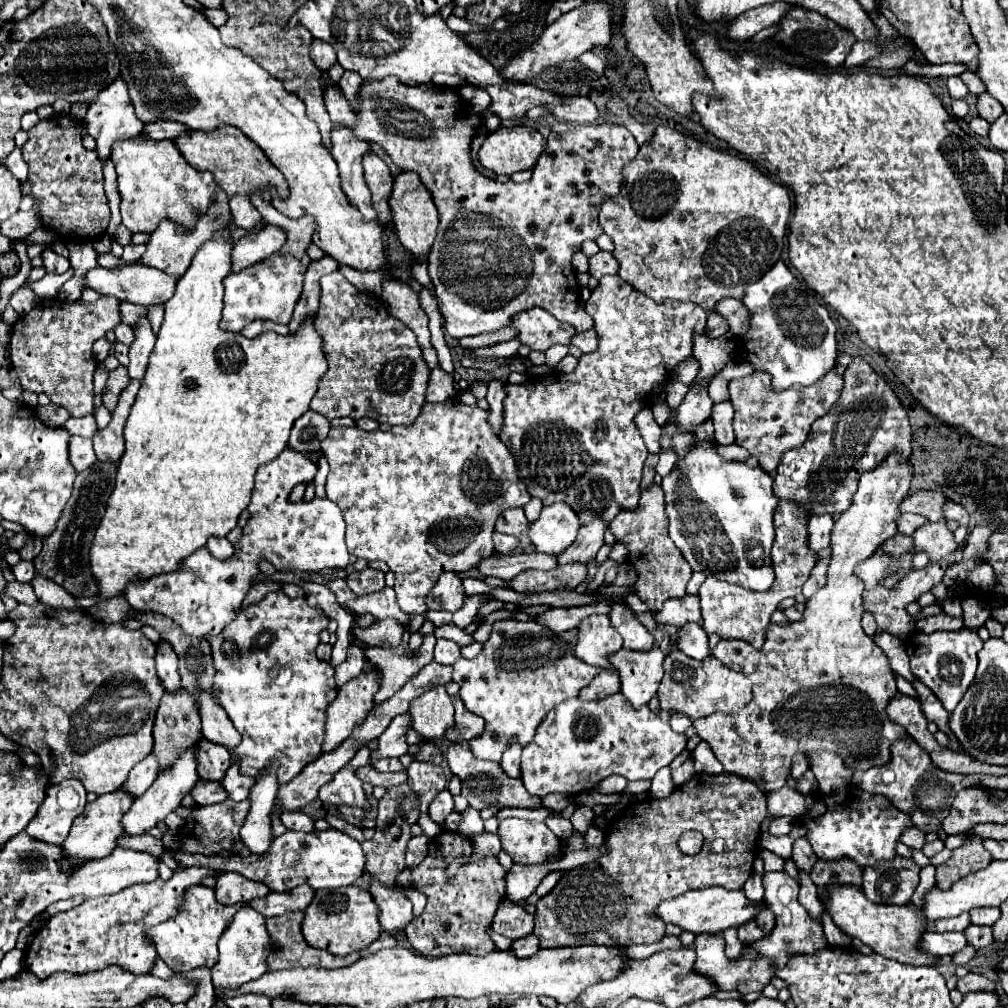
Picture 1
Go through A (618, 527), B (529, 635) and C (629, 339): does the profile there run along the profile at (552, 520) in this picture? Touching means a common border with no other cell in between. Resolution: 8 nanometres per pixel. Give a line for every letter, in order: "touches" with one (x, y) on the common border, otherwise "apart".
A: apart
B: apart
C: touches (570, 506)

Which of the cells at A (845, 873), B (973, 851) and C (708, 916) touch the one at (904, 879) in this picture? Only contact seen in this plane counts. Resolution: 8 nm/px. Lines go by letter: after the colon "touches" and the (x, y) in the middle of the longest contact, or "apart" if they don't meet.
A: touches (860, 877)
B: apart
C: apart

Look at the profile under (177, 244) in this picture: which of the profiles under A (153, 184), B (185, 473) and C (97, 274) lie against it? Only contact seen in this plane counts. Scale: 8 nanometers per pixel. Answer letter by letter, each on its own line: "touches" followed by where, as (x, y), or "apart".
A: touches (195, 224)
B: touches (195, 252)
C: touches (159, 269)

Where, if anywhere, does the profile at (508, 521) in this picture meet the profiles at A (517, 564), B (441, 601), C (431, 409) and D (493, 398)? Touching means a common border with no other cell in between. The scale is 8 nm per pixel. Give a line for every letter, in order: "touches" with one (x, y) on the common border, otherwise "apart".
A: apart
B: apart
C: touches (503, 512)
D: apart

